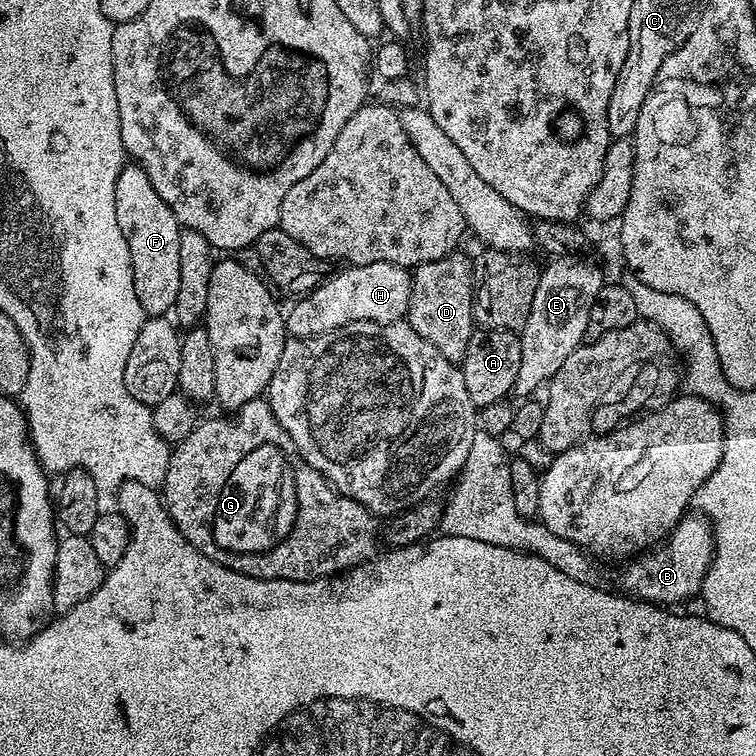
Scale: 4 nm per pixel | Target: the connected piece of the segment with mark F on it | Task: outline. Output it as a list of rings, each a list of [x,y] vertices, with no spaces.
[[[134,162],[125,163],[116,179],[114,214],[118,214],[118,226],[130,250],[134,270],[134,294],[138,294],[138,302],[142,302],[145,317],[171,313],[178,298],[178,242],[182,229],[170,206],[166,206],[166,202],[158,198],[158,190],[154,190],[146,170],[142,170]]]

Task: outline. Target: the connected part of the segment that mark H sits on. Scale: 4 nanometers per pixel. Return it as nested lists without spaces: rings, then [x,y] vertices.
[[[374,262],[373,264],[358,264],[355,266],[348,266],[343,269],[345,272],[340,272],[329,275],[325,279],[324,283],[320,284],[313,292],[308,293],[307,296],[301,296],[295,301],[296,304],[292,309],[287,309],[286,312],[286,332],[289,337],[294,336],[321,336],[327,332],[333,332],[338,330],[342,326],[347,324],[353,324],[361,320],[362,322],[374,322],[375,324],[395,324],[403,321],[408,315],[408,307],[410,306],[410,294],[412,293],[412,272],[409,269],[398,266],[397,264],[391,264],[390,262]]]

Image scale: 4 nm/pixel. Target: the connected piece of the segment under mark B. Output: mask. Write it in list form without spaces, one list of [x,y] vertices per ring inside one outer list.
[[[699,514],[685,515],[668,535],[663,546],[629,559],[620,572],[620,584],[627,595],[657,606],[680,606],[697,595],[712,565],[714,541],[707,520]]]

